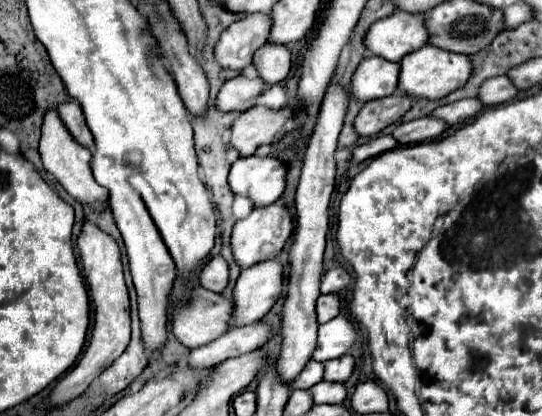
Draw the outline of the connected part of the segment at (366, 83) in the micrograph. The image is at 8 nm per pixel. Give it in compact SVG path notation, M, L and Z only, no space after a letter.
M366 57L350 81L350 93L356 101L366 103L392 95L398 85L398 63L384 61L382 57Z

